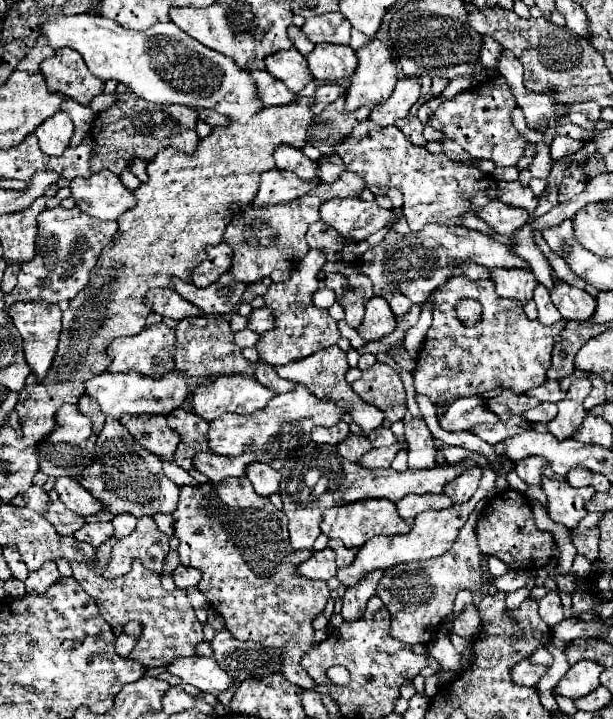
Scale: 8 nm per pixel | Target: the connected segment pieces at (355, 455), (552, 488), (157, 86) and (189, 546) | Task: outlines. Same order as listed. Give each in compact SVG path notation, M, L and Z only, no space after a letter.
M349 435L343 443L339 443L337 451L341 457L345 457L351 463L359 463L359 457L363 457L363 453L369 453L373 449L373 445L369 443L367 437L357 437L357 435Z
M543 477L543 491L549 497L549 517L555 523L563 523L567 529L575 529L579 521L587 515L585 503L595 495L595 489L583 487L573 489L565 481L555 481Z
M91 13L57 15L47 17L41 35L53 49L71 47L79 51L95 77L125 83L137 97L151 103L179 103L193 109L213 109L239 123L247 123L259 109L265 109L249 71L235 65L229 57L207 49L171 21L153 25L147 31L129 31L113 19Z
M229 477L229 483L205 483L199 487L181 487L181 499L177 505L175 517L175 537L181 541L179 557L187 567L195 567L203 573L201 577L201 593L213 605L213 609L223 617L227 631L239 641L257 641L267 647L283 647L285 663L281 673L295 685L305 689L315 689L317 685L301 667L303 655L307 655L315 647L313 639L313 619L323 611L329 599L327 581L313 581L307 577L299 577L295 569L299 563L307 561L313 549L291 549L287 517L279 511L267 497L255 493L249 479Z

